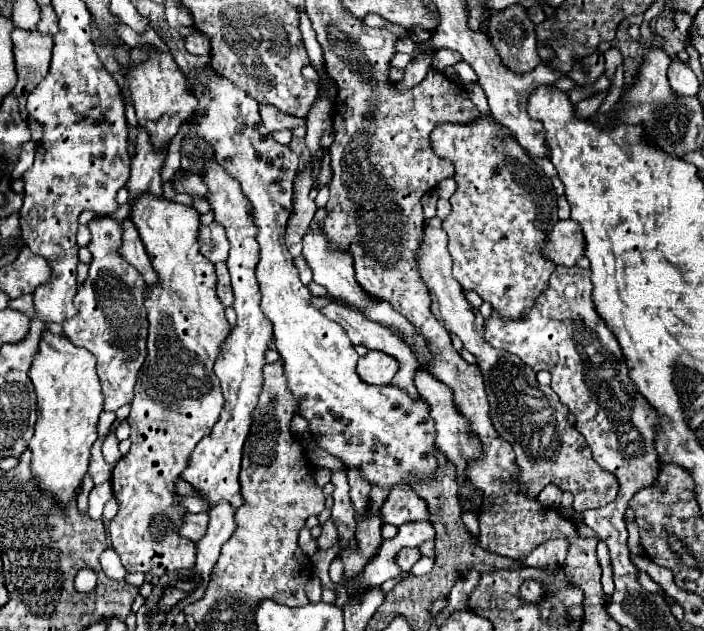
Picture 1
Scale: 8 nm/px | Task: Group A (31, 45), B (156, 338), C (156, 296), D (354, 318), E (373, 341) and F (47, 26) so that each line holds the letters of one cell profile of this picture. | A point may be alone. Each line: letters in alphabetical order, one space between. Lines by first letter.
A
B C
D E
F

